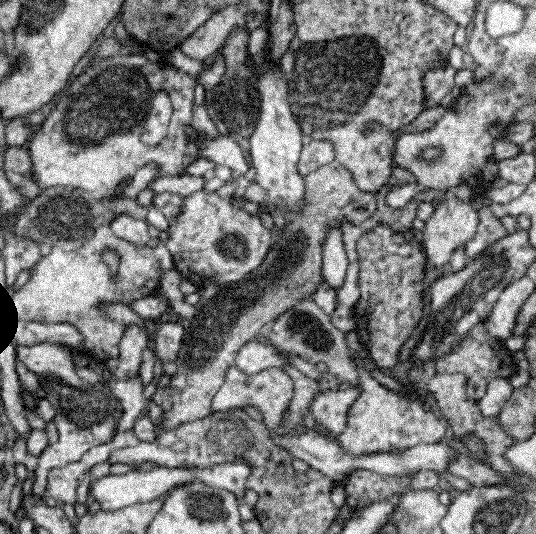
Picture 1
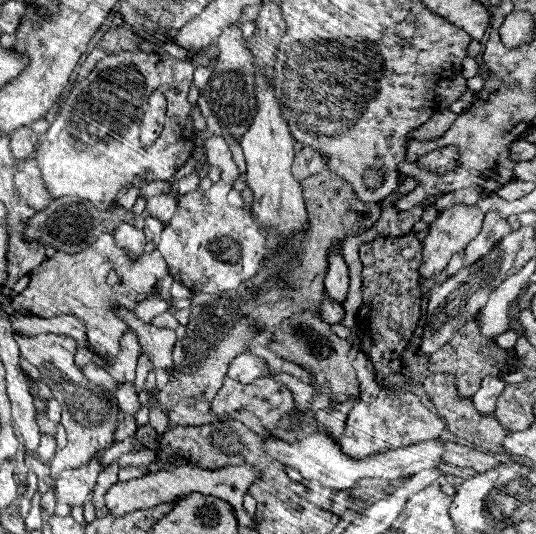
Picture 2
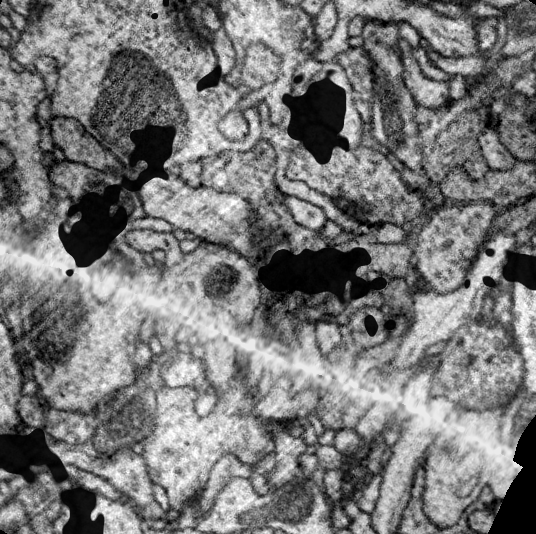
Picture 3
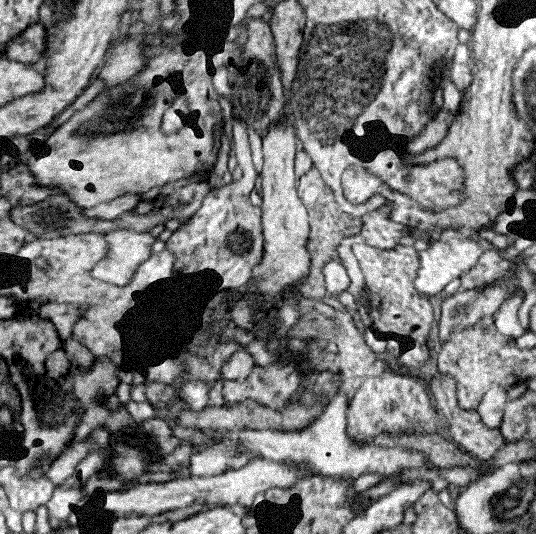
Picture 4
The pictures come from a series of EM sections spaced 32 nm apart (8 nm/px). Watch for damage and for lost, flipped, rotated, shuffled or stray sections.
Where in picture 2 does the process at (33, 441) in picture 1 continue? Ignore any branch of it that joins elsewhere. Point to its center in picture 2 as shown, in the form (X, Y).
(48, 446)

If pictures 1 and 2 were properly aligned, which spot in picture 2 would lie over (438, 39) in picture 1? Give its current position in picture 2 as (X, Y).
(449, 48)

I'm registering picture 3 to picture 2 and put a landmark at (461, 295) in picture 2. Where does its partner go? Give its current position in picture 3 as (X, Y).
(391, 111)

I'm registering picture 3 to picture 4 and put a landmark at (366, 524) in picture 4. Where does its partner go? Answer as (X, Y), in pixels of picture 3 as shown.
(526, 319)

